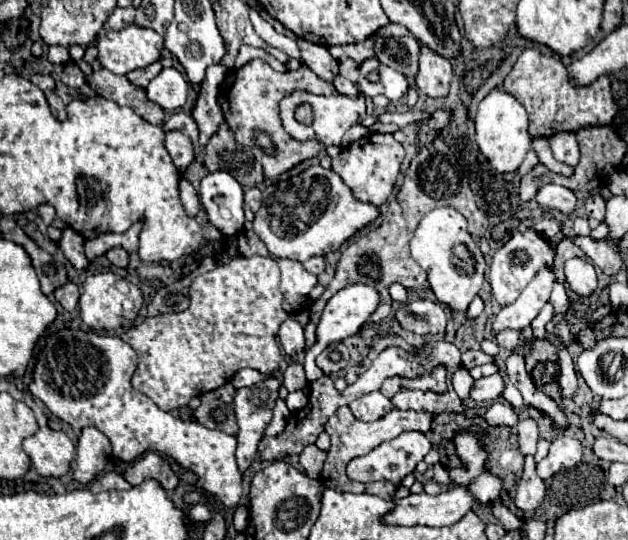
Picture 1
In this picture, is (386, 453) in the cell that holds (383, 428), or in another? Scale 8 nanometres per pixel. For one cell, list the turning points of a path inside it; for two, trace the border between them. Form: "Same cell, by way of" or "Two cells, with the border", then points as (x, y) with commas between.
Two cells, with the border (348, 464), (359, 456), (369, 454), (371, 450), (380, 446), (383, 442), (394, 440), (403, 432), (417, 431), (424, 433)

